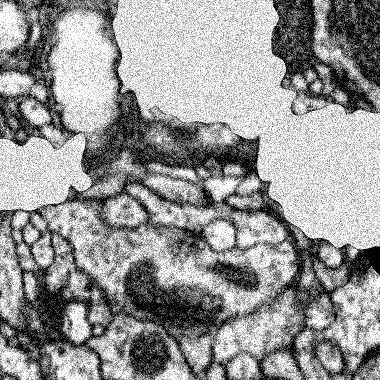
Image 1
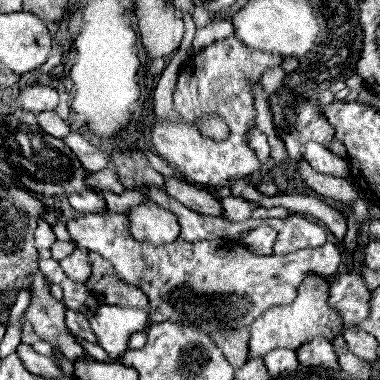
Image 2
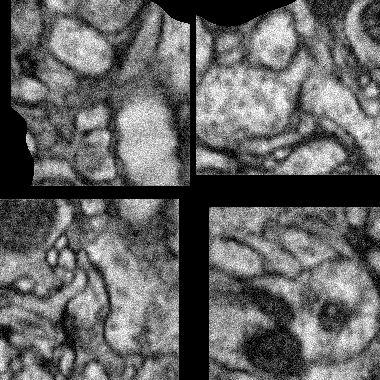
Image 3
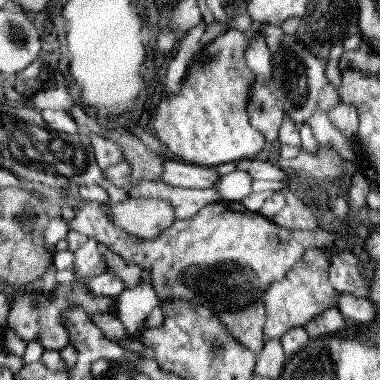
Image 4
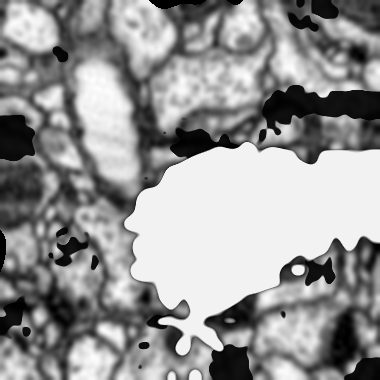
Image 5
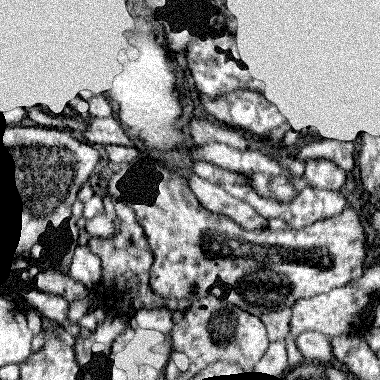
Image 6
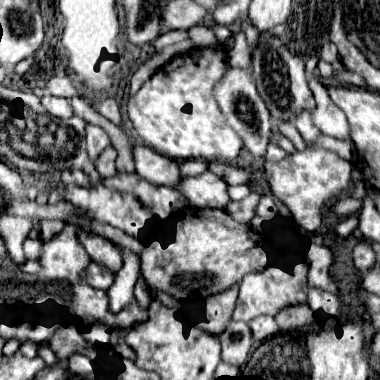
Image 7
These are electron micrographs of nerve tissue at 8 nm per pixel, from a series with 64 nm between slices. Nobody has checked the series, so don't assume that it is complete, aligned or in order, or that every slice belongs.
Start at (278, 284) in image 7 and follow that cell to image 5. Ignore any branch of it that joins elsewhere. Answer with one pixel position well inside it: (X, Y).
(307, 332)

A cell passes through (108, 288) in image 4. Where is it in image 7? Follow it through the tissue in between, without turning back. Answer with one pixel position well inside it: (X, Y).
(100, 278)

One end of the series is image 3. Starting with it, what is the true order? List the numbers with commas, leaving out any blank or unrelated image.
3, 5, 6, 1, 2, 4, 7

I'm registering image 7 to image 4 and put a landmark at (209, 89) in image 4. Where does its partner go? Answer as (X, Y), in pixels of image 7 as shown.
(187, 85)

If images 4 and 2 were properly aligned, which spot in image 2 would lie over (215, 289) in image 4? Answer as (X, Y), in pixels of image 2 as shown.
(200, 312)

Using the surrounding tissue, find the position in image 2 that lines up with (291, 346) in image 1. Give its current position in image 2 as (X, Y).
(332, 343)

